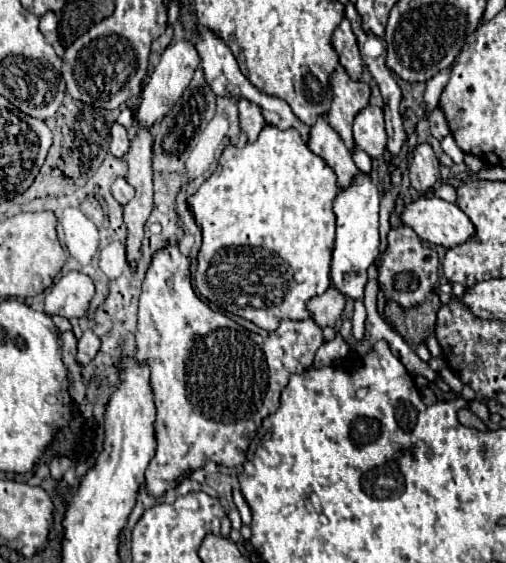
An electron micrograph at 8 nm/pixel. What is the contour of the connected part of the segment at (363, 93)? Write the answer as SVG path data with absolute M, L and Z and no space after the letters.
M337 66L337 70L329 76L329 86L333 92L333 100L331 100L331 110L327 114L327 122L343 138L347 148L353 150L351 124L353 124L357 110L369 104L371 90L365 82L351 80L343 66Z

